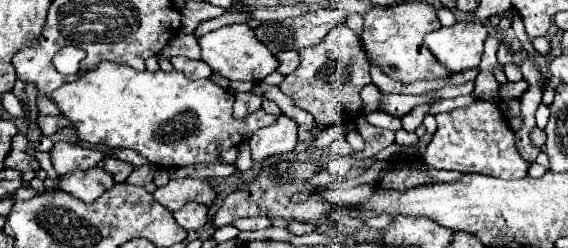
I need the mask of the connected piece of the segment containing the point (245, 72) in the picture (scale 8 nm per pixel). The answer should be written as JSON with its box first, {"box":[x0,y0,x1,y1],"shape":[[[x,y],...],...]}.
{"box":[199,25,279,81],"shape":[[[227,25],[199,37],[201,61],[205,61],[213,71],[229,81],[263,81],[269,73],[279,67],[277,57],[259,41],[249,25]]]}

